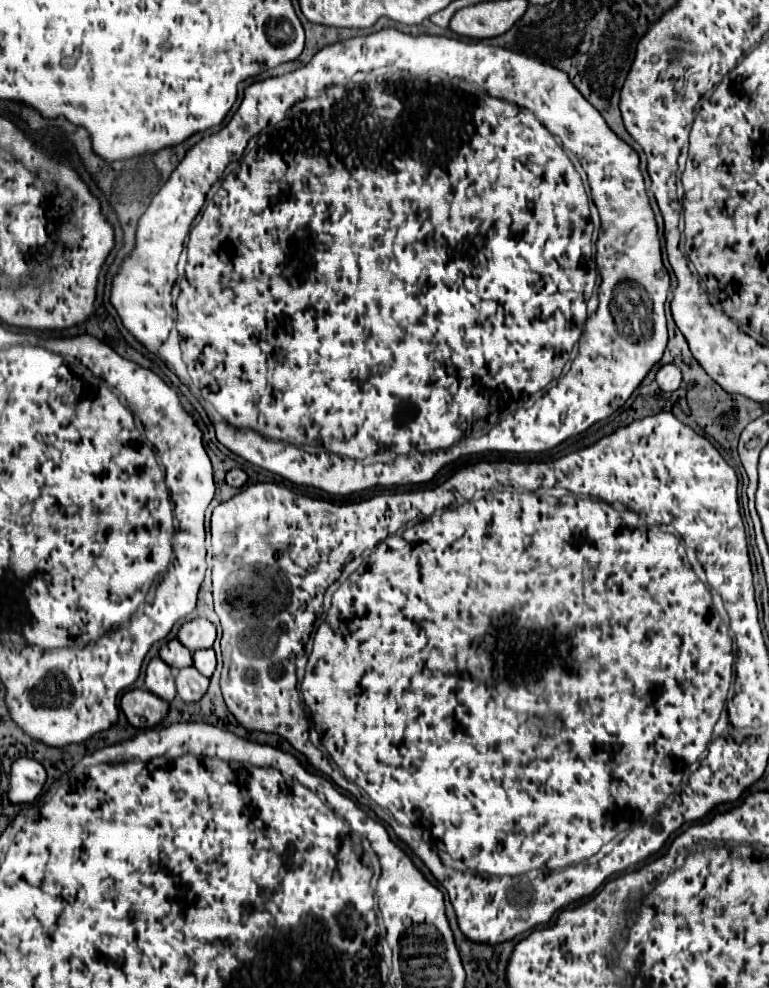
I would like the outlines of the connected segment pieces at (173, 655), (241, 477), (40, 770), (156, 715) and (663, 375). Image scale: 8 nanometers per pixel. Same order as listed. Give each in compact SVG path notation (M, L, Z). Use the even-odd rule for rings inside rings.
M168 640L166 644L162 644L160 648L160 658L172 666L172 668L186 668L192 666L192 654L190 650L180 642L180 640Z
M234 468L234 470L230 470L230 472L226 474L226 482L228 482L230 486L240 488L240 486L244 486L244 482L246 482L246 472L240 470L240 468Z
M18 758L10 772L8 798L14 804L32 804L41 794L46 782L46 770L34 758Z
M128 690L122 696L120 706L128 722L138 730L156 726L168 712L168 702L148 690Z
M664 364L656 374L656 382L664 392L674 392L682 382L682 372L674 364Z

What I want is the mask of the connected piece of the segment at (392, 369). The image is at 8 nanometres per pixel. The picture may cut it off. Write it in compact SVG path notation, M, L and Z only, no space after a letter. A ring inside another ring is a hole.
M382 28L382 30L378 30L378 32L372 32L372 34L368 34L368 36L356 36L356 38L350 38L350 40L344 40L344 42L336 42L336 44L330 44L330 46L324 46L324 48L322 48L322 50L318 50L318 52L316 52L316 54L314 54L314 56L312 56L312 60L310 60L310 62L308 62L308 64L306 64L306 66L302 66L302 68L298 68L298 70L294 70L294 72L288 72L288 74L282 74L282 76L274 76L274 78L268 78L268 80L262 80L262 82L254 82L254 84L250 84L250 86L246 86L246 88L244 88L244 100L242 100L242 104L240 104L240 108L238 108L238 110L236 110L236 114L234 114L234 116L232 116L232 120L230 120L230 122L228 122L228 124L226 124L226 126L222 126L222 128L220 128L220 130L218 130L218 132L216 132L216 134L210 134L210 136L204 136L204 138L202 138L202 140L200 140L200 142L196 142L196 144L194 144L194 146L192 146L192 148L190 148L190 150L188 150L188 152L186 152L186 156L184 156L184 160L182 160L182 162L180 162L180 164L178 164L178 168L176 168L176 170L174 170L174 172L172 172L172 174L170 174L170 178L168 178L168 182L166 182L166 184L164 184L164 186L162 186L162 188L160 188L160 192L158 192L158 194L156 194L156 196L154 196L154 198L152 198L152 204L150 204L150 206L148 206L148 210L146 210L146 212L144 212L144 216L142 216L142 218L140 218L140 222L138 222L138 230L136 230L136 250L134 250L134 252L132 252L132 256L130 256L130 258L128 258L128 260L124 260L124 264L122 264L122 268L120 268L120 274L118 274L118 276L116 276L116 278L114 278L114 282L112 282L112 294L110 294L110 302L112 302L112 304L114 304L114 308L116 308L116 312L118 312L118 316L120 316L120 318L122 318L122 324L124 324L124 326L126 326L126 328L128 328L128 330L130 330L130 332L132 332L132 334L134 334L134 336L136 336L136 340L140 340L140 342L142 342L142 344L144 344L144 346L146 346L146 348L148 348L148 350L150 350L150 352L154 352L154 354L155 354L155 355L157 355L157 356L158 356L158 357L159 357L159 358L160 358L160 360L162 360L162 361L164 361L164 362L165 362L165 363L166 363L166 365L167 365L167 366L168 366L168 368L169 368L169 369L170 369L170 370L172 370L172 371L173 371L173 372L174 372L174 373L175 373L175 374L176 374L176 376L177 376L177 377L178 377L178 378L179 378L179 380L180 380L180 381L181 381L181 382L182 382L182 383L183 383L183 384L184 384L184 385L186 385L186 386L187 386L187 387L188 387L188 382L190 382L190 378L192 378L192 382L194 382L194 384L196 384L196 386L200 386L200 392L202 392L202 398L204 398L204 400L206 400L206 402L210 402L210 404L212 404L212 406L214 406L214 408L216 408L216 410L212 410L212 408L210 408L210 406L206 406L206 404L202 404L202 402L200 402L200 404L201 404L201 405L202 405L202 406L203 406L203 408L204 408L204 409L205 409L205 411L206 411L206 412L207 412L207 415L208 415L208 417L209 417L209 419L210 419L210 421L211 421L211 422L212 422L212 424L213 424L213 426L214 426L214 428L215 428L215 432L216 432L216 438L218 438L218 440L220 440L220 442L222 442L222 444L224 444L224 446L226 446L226 448L228 448L228 450L230 450L230 452L234 452L234 454L238 454L238 456L242 456L242 458L244 458L244 460L248 460L248 462L252 462L252 464L256 464L256 466L260 466L260 468L266 468L266 470L270 470L270 472L274 472L274 474L280 474L280 476L282 476L282 478L286 478L286 480L290 480L290 482L294 482L294 484L302 484L302 486L314 486L314 488L318 488L318 490L324 490L324 492L328 492L328 494L338 494L338 496L346 496L346 494L352 494L352 492L360 492L360 490L366 490L366 489L368 489L368 488L372 488L372 487L375 487L375 486L384 486L384 487L392 487L392 486L404 486L404 484L420 484L420 482L428 482L428 480L432 480L432 478L434 478L434 474L436 474L436 472L438 472L438 470L440 470L440 468L442 468L442 466L446 466L446 464L450 464L450 462L452 462L452 460L456 460L456 458L460 458L460 456L466 456L466 454L480 454L480 452L492 452L492 450L498 450L498 452L518 452L518 454L520 454L520 452L546 452L546 450L552 450L552 448L554 448L554 446L558 446L558 444L560 444L560 442L564 442L564 440L566 440L566 438L570 438L570 436L576 436L576 434L580 434L580 432L584 432L584 430L586 430L586 428L590 428L590 426L592 426L592 424L594 424L594 422L598 422L598 420L604 420L604 418L608 418L608 416L610 416L610 414L612 414L612 412L614 412L614 410L618 410L618 408L620 408L620 406L622 406L622 404L624 404L624 402L626 402L626 400L628 400L628 398L630 398L630 394L632 394L632 392L634 392L634 388L636 388L636 386L638 386L638 384L640 384L640 382L642 382L642 380L644 380L644 376L646 376L646 374L648 374L648 372L650 372L650 368L652 368L652 366L654 366L654 364L656 364L656 362L658 362L658 360L660 360L660 358L662 358L662 354L664 354L664 348L666 348L666 342L668 342L668 332L666 332L666 316L664 316L664 302L666 302L666 294L668 294L668 288L670 288L670 276L668 276L668 270L666 270L666 268L664 268L664 264L662 264L662 252L660 252L660 236L658 236L658 222L656 222L656 218L654 218L654 212L652 212L652 208L650 208L650 200L648 200L648 194L646 194L646 186L644 186L644 178L642 178L642 172L640 172L640 162L638 162L638 154L636 154L636 152L634 152L634 150L632 150L632 148L630 148L630 146L628 146L628 144L626 144L626 142L624 142L624 140L620 140L620 138L618 138L618 136L616 136L616 134L612 134L612 130L608 130L608 124L606 124L606 122L604 122L604 118L602 118L602 116L600 116L600 114L598 114L598 112L596 112L596 108L594 108L594 106L592 106L592 104L588 104L588 102L586 102L586 100L584 100L584 98L582 98L582 94L580 94L580 92L578 92L578 88L576 88L576 86L574 86L574 84L572 84L572 82L570 82L570 78L568 78L568 74L566 74L566 72L562 72L562 70L558 70L558 68L554 68L554 66L550 66L550 64L544 64L544 62L538 62L538 60L532 60L532 58L528 58L528 56L524 56L524 54L516 54L516 52L510 52L510 50L506 50L506 48L500 48L500 46L486 46L486 44L480 44L480 42L478 42L478 44L472 44L472 42L462 42L462 40L456 40L456 38L448 38L448 36L432 36L432 34L420 34L420 36L412 36L412 34L404 34L404 32L400 32L400 30L396 30L396 28ZM262 130L294 130L294 132L262 132ZM324 146L340 146L340 148L342 148L342 150L348 150L348 154L328 154L328 158L320 158L320 150L324 150ZM585 172L586 172L586 176L588 176L588 186L589 186L589 189L590 189L590 190L591 190L591 191L589 191L589 193L587 193L587 191L586 191L586 190L589 190L589 189L588 189L588 188L587 188L587 189L586 189L586 187L585 187L585 184L584 184L584 183L583 183L583 181L582 181L582 176L583 176L583 175L585 175ZM218 180L222 180L222 182L220 182L220 188L218 188L218 192L216 192L216 194L214 194L214 198L212 198L212 202L210 202L210 208L206 208L206 210L204 210L204 212L202 212L202 216L200 216L200 222L198 222L198 224L196 224L196 226L194 226L194 228L192 228L192 232L190 232L190 226L192 226L192 222L193 222L193 221L194 221L194 220L195 220L195 218L196 218L196 217L197 217L197 216L198 216L198 215L199 215L199 214L200 214L200 213L201 213L201 211L202 211L202 209L203 209L203 206L204 206L204 200L206 200L206 194L208 194L208 190L210 190L210 186L212 186L212 184L214 184L214 182L218 182ZM590 204L594 204L594 205L595 205L595 207L596 207L596 209L597 209L597 212L598 212L598 214L599 214L599 217L590 217L590 216L591 216L591 215L592 215L592 211L591 211L591 210L590 210L590 209L591 209L591 208L590 208ZM592 218L593 218L593 219L597 219L597 220L599 220L599 221L598 221L598 222L596 222L596 223L597 223L597 227L596 227L596 224L595 224L595 225L594 225L594 224L593 224L593 222L592 222ZM189 232L190 232L190 240L188 240L188 264L186 264L186 276L184 276L184 282L182 282L182 284L180 284L180 288L182 288L182 290L180 290L180 291L179 291L179 292L180 292L180 296L178 296L178 297L177 297L177 298L178 298L178 300L177 300L177 299L176 299L176 300L175 300L175 299L174 299L174 298L173 298L173 297L172 297L172 296L170 296L170 290L172 290L172 292L176 292L176 289L175 289L175 287L176 287L176 286L175 286L175 285L176 285L176 276L178 276L178 274L176 274L176 264L178 264L178 256L180 256L180 254L181 254L181 252L182 252L182 250L183 250L183 248L184 248L184 246L185 246L185 243L186 243L186 238L187 238L187 237L188 237L188 235L189 235ZM597 279L602 279L602 284L600 284L600 285L599 285L599 286L598 286L598 287L600 287L600 290L598 290L598 296L600 296L600 306L598 306L598 310L596 310L596 312L594 312L594 314L592 314L592 316L588 316L588 320L586 320L586 302L588 302L588 298L590 298L590 297L591 297L591 296L592 296L592 294L593 294L593 292L594 292L594 290L595 290L595 288L596 288L596 287L597 287L597 286L596 286L596 280L597 280ZM642 300L648 300L648 308L638 308L638 306L642 306ZM610 306L620 306L620 318L614 318L614 316L612 316L612 314L610 314ZM576 342L578 342L578 353L577 353L577 356L576 356L576 357L575 357L575 358L576 358L576 360L574 360L574 362L572 362L572 365L571 365L571 368L570 368L570 370L569 370L569 371L568 371L568 372L567 372L567 374L565 374L565 375L564 375L564 376L562 376L562 370L564 370L564 366L566 366L566 362L568 362L568 358L570 358L570 352L572 352L572 348L574 348L574 344L576 344ZM552 380L556 380L556 382L557 382L557 383L556 383L556 384L555 384L555 385L554 385L554 386L552 386L552 388L550 388L550 390L548 390L548 392L546 392L546 394L542 394L542 396L540 396L540 398L538 398L538 396L536 396L536 398L534 398L534 394L536 394L536 392L540 392L540 390L544 390L544 388L546 388L546 386L548 386L548 384L550 384L550 382L552 382ZM304 446L318 446L318 448L322 448L322 450L324 450L324 454L322 454L322 452L316 452L316 454L312 454L312 452L308 452L308 450L306 450L306 448L304 448Z

